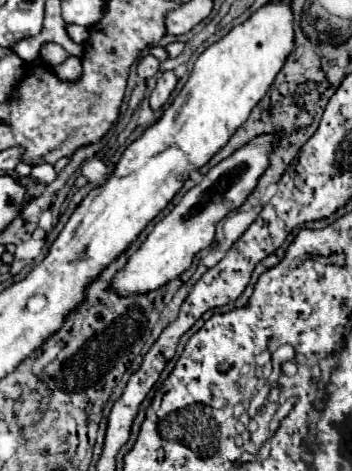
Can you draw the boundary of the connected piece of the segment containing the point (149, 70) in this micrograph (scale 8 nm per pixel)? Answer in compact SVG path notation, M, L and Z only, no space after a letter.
M146 55L146 57L142 57L142 61L138 63L138 75L142 77L142 79L150 79L150 77L154 77L156 75L156 71L158 71L158 59L156 57L152 57L152 55Z

